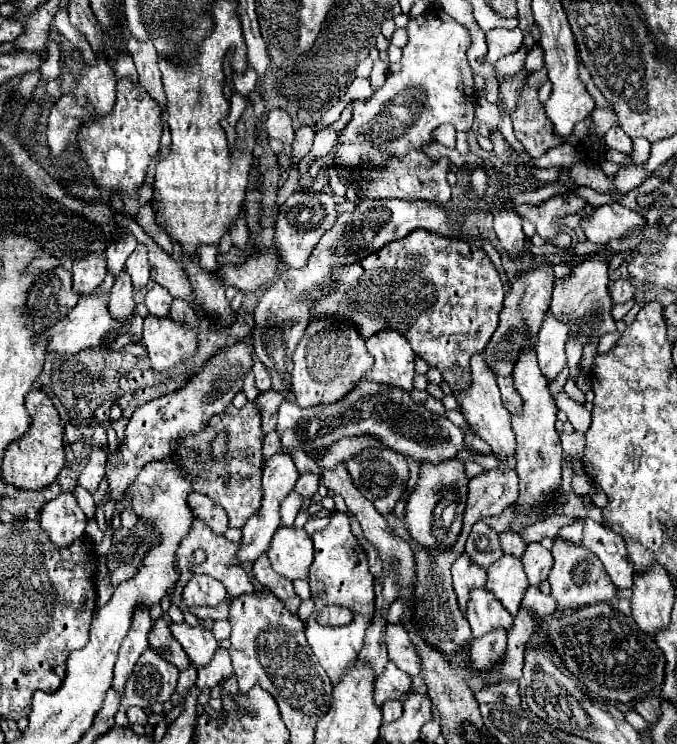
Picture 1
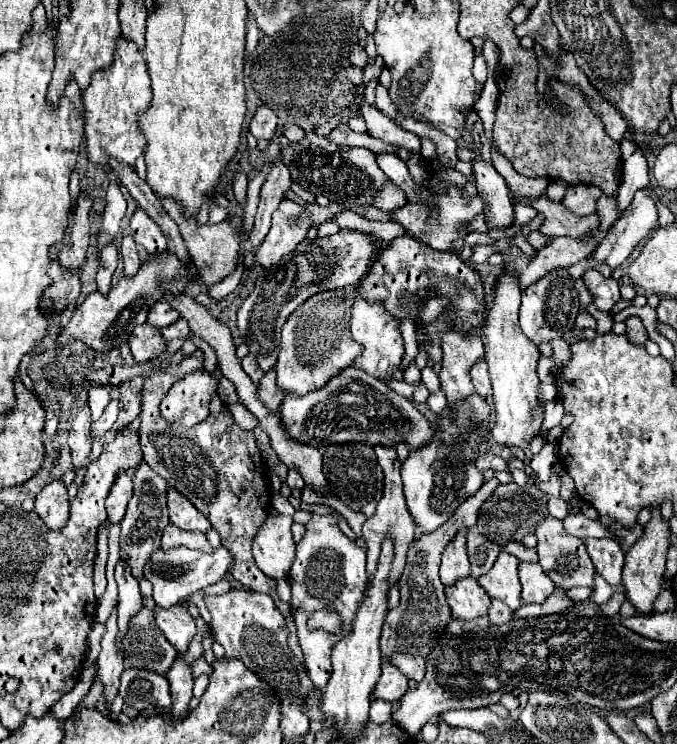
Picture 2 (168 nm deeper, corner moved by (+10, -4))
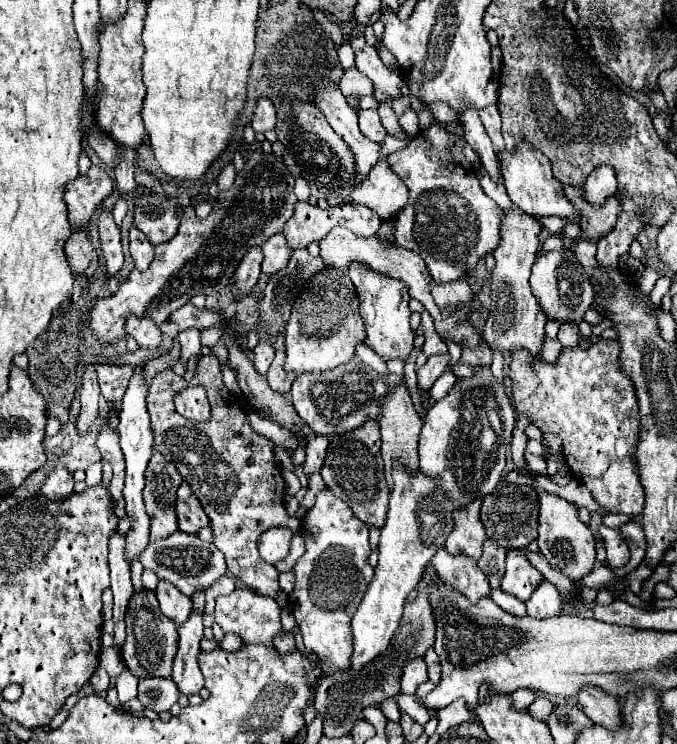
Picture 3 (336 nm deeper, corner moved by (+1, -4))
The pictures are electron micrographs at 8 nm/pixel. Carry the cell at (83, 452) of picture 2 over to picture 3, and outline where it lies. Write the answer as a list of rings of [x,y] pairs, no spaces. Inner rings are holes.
[[[87,364],[83,370],[83,384],[81,384],[81,414],[77,418],[77,426],[81,434],[89,432],[91,422],[99,416],[99,384],[97,384],[97,372],[93,364]]]

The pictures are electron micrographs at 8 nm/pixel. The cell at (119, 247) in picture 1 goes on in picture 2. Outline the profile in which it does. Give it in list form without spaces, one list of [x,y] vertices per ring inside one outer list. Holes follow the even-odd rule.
[[[112,182],[108,186],[106,192],[106,210],[102,216],[102,232],[100,234],[108,234],[112,238],[112,242],[116,242],[116,226],[120,226],[120,220],[126,212],[126,200],[118,188],[116,182]]]

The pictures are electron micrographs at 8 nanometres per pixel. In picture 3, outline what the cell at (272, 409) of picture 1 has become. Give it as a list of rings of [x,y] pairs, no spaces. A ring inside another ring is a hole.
[[[277,350],[275,352],[275,360],[273,360],[273,364],[271,364],[269,372],[267,372],[267,382],[279,394],[289,392],[289,388],[291,388],[291,384],[295,380],[295,374],[285,372],[283,370],[283,364],[285,364],[285,352],[283,350]]]

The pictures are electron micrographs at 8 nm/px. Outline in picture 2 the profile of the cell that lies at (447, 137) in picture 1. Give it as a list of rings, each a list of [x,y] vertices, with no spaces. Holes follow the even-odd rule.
[[[362,106],[360,108],[364,120],[366,120],[366,126],[368,126],[368,134],[372,138],[380,138],[388,144],[396,144],[400,148],[406,148],[410,152],[420,152],[422,148],[422,140],[420,136],[412,134],[412,132],[406,132],[402,130],[398,124],[394,124],[386,114],[382,114],[376,106]]]

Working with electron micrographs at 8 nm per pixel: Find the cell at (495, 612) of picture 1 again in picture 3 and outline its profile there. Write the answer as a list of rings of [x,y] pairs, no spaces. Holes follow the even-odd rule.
[[[439,548],[435,558],[431,560],[437,574],[447,582],[453,584],[459,592],[463,592],[469,600],[477,602],[481,596],[489,594],[489,582],[485,580],[485,574],[477,568],[477,562],[469,556],[453,556],[445,548]]]

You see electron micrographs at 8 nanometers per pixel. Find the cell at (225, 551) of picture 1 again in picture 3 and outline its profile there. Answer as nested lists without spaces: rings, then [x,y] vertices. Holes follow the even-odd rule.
[[[228,575],[221,577],[213,586],[209,586],[207,592],[207,602],[205,602],[205,614],[213,614],[215,608],[215,598],[221,594],[231,594],[235,590],[235,579]]]

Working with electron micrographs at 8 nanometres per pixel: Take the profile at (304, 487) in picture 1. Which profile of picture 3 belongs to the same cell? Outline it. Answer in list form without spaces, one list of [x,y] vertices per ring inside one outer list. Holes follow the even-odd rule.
[[[309,432],[307,434],[307,460],[303,464],[303,472],[307,476],[315,474],[321,470],[321,464],[323,464],[323,458],[325,458],[325,452],[327,452],[327,446],[329,446],[329,436],[321,436],[321,434],[313,434]]]

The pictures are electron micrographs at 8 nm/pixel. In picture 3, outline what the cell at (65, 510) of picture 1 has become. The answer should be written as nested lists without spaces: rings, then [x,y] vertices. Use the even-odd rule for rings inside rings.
[[[55,466],[51,470],[51,474],[47,476],[45,484],[41,486],[41,492],[45,498],[49,500],[63,500],[65,496],[69,496],[73,492],[73,476],[67,472],[65,466]]]

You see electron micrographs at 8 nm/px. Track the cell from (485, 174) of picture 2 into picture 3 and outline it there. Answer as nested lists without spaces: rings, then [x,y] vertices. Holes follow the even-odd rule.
[[[467,106],[463,110],[461,118],[459,118],[459,124],[463,128],[463,136],[465,136],[467,144],[477,152],[483,168],[489,172],[491,178],[499,180],[501,174],[497,170],[497,152],[495,152],[495,148],[493,148],[487,132],[485,132],[483,124],[481,124],[481,118],[479,118],[477,108]]]

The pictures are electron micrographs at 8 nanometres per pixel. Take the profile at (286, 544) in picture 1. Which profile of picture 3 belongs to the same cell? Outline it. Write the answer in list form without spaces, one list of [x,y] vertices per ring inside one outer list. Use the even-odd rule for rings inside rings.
[[[269,528],[259,536],[259,554],[265,562],[275,564],[289,554],[289,542],[293,532],[287,528]]]

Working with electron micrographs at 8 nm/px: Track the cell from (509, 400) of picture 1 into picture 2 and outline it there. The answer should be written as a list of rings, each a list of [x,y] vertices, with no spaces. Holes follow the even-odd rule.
[[[484,360],[480,364],[472,366],[472,384],[480,396],[484,396],[484,398],[490,396],[492,386],[490,386],[490,376],[488,376],[488,366]]]

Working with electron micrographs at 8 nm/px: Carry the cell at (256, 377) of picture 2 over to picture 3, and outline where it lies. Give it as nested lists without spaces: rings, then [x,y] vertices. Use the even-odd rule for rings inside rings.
[[[259,342],[259,344],[253,348],[253,354],[255,354],[253,364],[255,364],[257,372],[259,372],[261,376],[265,376],[267,370],[269,370],[269,366],[271,366],[271,362],[273,362],[273,356],[275,356],[273,346],[267,344],[267,342]]]

